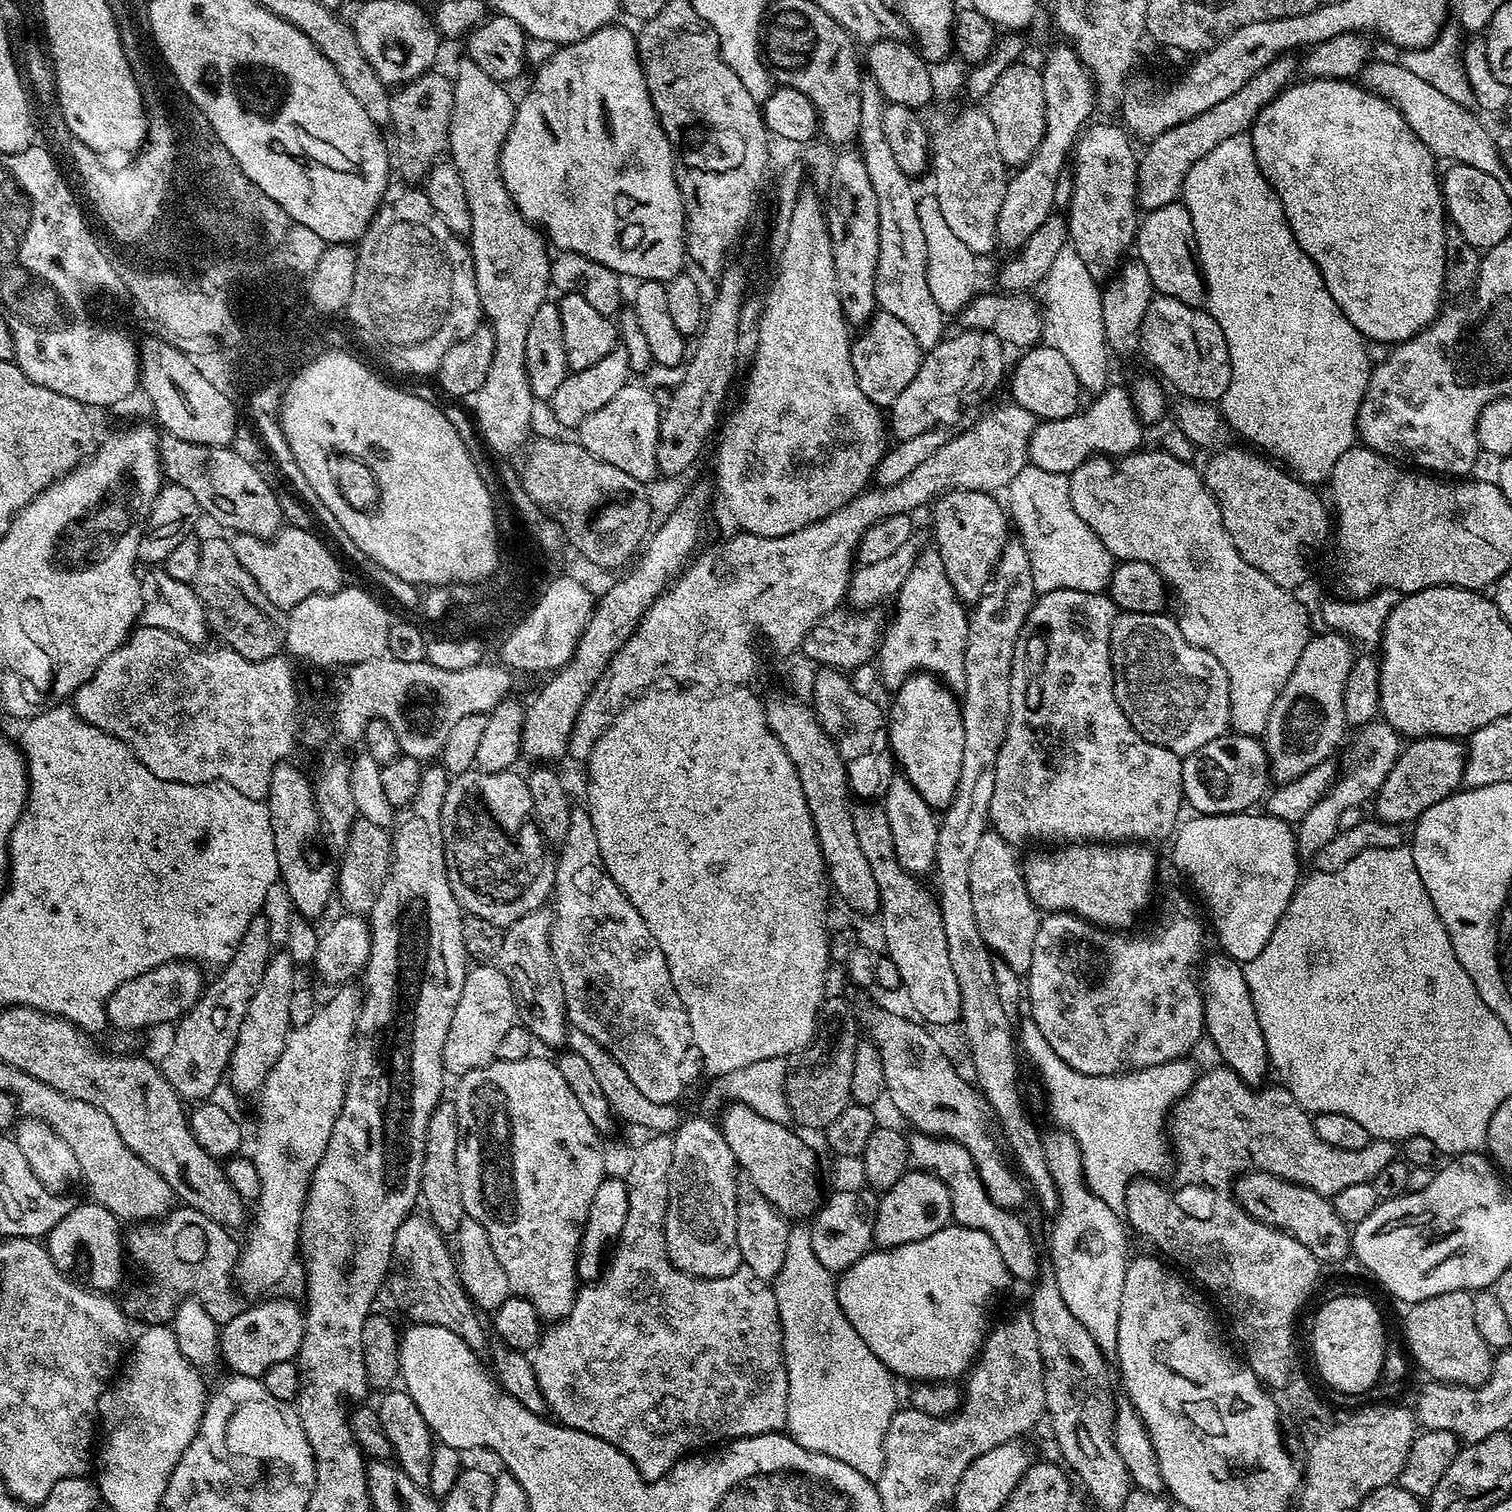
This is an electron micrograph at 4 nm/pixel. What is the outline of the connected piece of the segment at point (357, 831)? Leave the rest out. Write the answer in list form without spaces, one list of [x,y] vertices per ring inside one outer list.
[[[357,819],[352,823],[348,839],[343,841],[344,857],[338,864],[338,900],[344,903],[343,911],[353,916],[367,917],[374,902],[385,895],[384,883],[392,868],[392,841],[389,829],[374,826],[374,822]]]

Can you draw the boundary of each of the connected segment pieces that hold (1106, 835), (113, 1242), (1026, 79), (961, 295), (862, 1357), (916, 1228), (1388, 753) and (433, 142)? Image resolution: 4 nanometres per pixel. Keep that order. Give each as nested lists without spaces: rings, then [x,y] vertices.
[[[1052,588],[1048,590],[1045,596],[1043,593],[1037,599],[1036,603],[1032,605],[1032,613],[1028,615],[1028,624],[1031,627],[1041,628],[1042,631],[1048,632],[1048,641],[1044,644],[1044,677],[1040,680],[1040,705],[1029,716],[1024,712],[1020,712],[1020,710],[1013,711],[1012,719],[1008,725],[1008,732],[1004,735],[1004,744],[1000,747],[1000,753],[998,754],[998,762],[994,770],[994,798],[990,798],[990,810],[988,811],[991,827],[1007,844],[1021,846],[1020,844],[1026,843],[1027,840],[1064,840],[1060,842],[1152,842],[1148,840],[1169,839],[1168,841],[1171,841],[1174,833],[1177,831],[1178,819],[1176,820],[1176,815],[1180,812],[1180,804],[1182,808],[1182,805],[1185,803],[1184,787],[1182,786],[1184,761],[1177,752],[1171,752],[1154,742],[1150,742],[1146,738],[1142,738],[1142,734],[1138,734],[1138,730],[1126,718],[1126,714],[1118,702],[1118,698],[1116,697],[1116,681],[1118,676],[1114,671],[1114,653],[1112,650],[1112,630],[1116,626],[1117,619],[1118,609],[1116,604],[1113,602],[1111,595],[1105,594],[1104,592],[1083,592],[1082,590],[1070,590],[1069,588]]]
[[[77,1203],[68,1211],[66,1218],[58,1222],[58,1226],[48,1231],[46,1247],[50,1258],[62,1270],[74,1267],[76,1255],[80,1252],[81,1258],[84,1259],[84,1272],[88,1275],[87,1287],[101,1294],[112,1294],[115,1293],[115,1288],[119,1289],[126,1280],[126,1253],[122,1224],[113,1212],[103,1208],[101,1204],[87,1203]]]
[[[1017,62],[1002,73],[990,93],[992,108],[987,109],[988,117],[996,127],[1000,153],[1004,163],[1009,166],[1027,164],[1038,150],[1046,130],[1046,98],[1042,92],[1042,72],[1039,67],[1031,68],[1024,63]]]
[[[921,195],[918,200],[918,216],[922,222],[922,230],[926,234],[928,246],[928,285],[930,294],[938,302],[945,314],[958,314],[961,309],[978,295],[976,288],[976,263],[978,257],[966,246],[966,242],[958,239],[958,234],[946,226],[946,218],[942,218],[942,210],[938,206],[935,195]]]
[[[796,1224],[789,1229],[785,1261],[782,1264],[782,1270],[779,1271],[772,1282],[776,1305],[780,1311],[780,1325],[784,1335],[784,1365],[788,1375],[788,1423],[786,1432],[794,1442],[798,1442],[798,1446],[802,1446],[811,1452],[826,1454],[830,1458],[838,1458],[838,1462],[846,1462],[846,1466],[851,1466],[853,1470],[858,1470],[858,1474],[862,1474],[866,1479],[875,1482],[879,1480],[884,1470],[884,1439],[888,1433],[890,1422],[896,1417],[898,1411],[898,1403],[896,1404],[897,1381],[892,1373],[888,1371],[888,1367],[876,1357],[874,1350],[870,1350],[870,1346],[866,1346],[866,1342],[862,1342],[858,1330],[854,1330],[854,1326],[846,1318],[846,1314],[838,1302],[835,1275],[826,1270],[822,1262],[815,1257],[812,1230],[804,1226],[806,1225]]]
[[[909,1170],[894,1187],[887,1189],[881,1196],[884,1197],[880,1200],[880,1209],[875,1209],[872,1227],[873,1241],[881,1249],[925,1240],[930,1238],[930,1234],[938,1234],[938,1230],[953,1223],[950,1190],[930,1172]]]
[[[1371,722],[1365,724],[1362,732],[1364,732],[1364,748],[1368,751],[1364,756],[1364,761],[1353,772],[1346,773],[1341,780],[1339,777],[1324,799],[1314,806],[1314,810],[1310,810],[1310,814],[1306,814],[1306,818],[1300,820],[1298,827],[1295,829],[1296,844],[1300,849],[1301,857],[1315,858],[1328,843],[1337,839],[1342,810],[1346,810],[1348,807],[1359,808],[1367,805],[1367,800],[1369,803],[1380,791],[1392,767],[1396,765],[1396,760],[1400,757],[1402,737],[1388,723]]]
[[[429,70],[411,84],[401,87],[392,96],[391,127],[396,128],[400,152],[408,159],[408,172],[414,179],[423,181],[432,171],[432,165],[449,151],[449,133],[454,114],[454,84],[437,70]]]

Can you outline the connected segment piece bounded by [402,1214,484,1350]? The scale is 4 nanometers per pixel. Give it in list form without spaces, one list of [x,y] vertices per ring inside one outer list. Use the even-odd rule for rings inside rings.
[[[416,1214],[406,1216],[402,1229],[404,1235],[402,1240],[402,1246],[404,1242],[404,1308],[408,1311],[409,1321],[418,1324],[435,1324],[458,1334],[458,1338],[462,1338],[466,1346],[477,1350],[483,1349],[484,1328],[480,1325],[479,1318],[481,1317],[460,1284],[457,1261],[449,1245],[447,1248],[440,1240],[419,1240],[416,1236],[435,1237],[437,1230],[427,1215],[413,1215]]]

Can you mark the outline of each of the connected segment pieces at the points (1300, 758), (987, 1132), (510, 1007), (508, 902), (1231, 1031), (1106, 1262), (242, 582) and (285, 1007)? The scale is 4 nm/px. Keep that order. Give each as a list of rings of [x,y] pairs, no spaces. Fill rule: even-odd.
[[[1325,631],[1325,636],[1313,635],[1309,640],[1294,674],[1288,680],[1286,696],[1292,701],[1288,704],[1288,713],[1284,716],[1284,737],[1280,740],[1280,745],[1270,752],[1270,772],[1273,777],[1277,776],[1277,781],[1287,782],[1296,780],[1302,774],[1306,774],[1314,766],[1329,763],[1332,755],[1340,748],[1340,743],[1344,740],[1344,731],[1350,728],[1344,709],[1344,695],[1347,688],[1347,676],[1354,665],[1352,659],[1353,641],[1337,632]]]
[[[868,1008],[864,1012],[864,1020],[862,1016],[863,1031],[864,1028],[868,1031],[867,1039],[879,1050],[882,1058],[887,1099],[892,1099],[893,1106],[913,1124],[911,1127],[915,1131],[925,1132],[927,1136],[938,1136],[942,1140],[950,1140],[953,1144],[961,1144],[974,1158],[982,1184],[986,1186],[993,1202],[1009,1210],[1020,1210],[1024,1199],[1027,1196],[1029,1199],[1030,1192],[1021,1173],[1013,1165],[1013,1169],[1008,1165],[1008,1160],[1004,1157],[999,1142],[996,1141],[996,1132],[992,1129],[992,1122],[994,1126],[992,1107],[969,1081],[968,1085],[960,1077],[959,1070],[952,1065],[952,1060],[944,1053],[943,1046],[927,1032],[929,1029],[923,1023],[912,1020],[903,1020],[902,1017],[895,1016],[884,1008]]]
[[[480,962],[469,967],[468,977],[462,986],[462,998],[458,998],[454,1018],[450,1018],[450,1031],[446,1034],[446,1046],[442,1050],[445,1073],[459,1078],[497,1059],[499,1043],[517,1023],[516,1008],[516,991],[500,967],[492,962]]]
[[[473,770],[471,772],[464,772],[460,776],[455,777],[451,782],[453,784],[449,783],[447,785],[446,802],[442,804],[442,834],[444,835],[444,849],[446,850],[450,886],[454,890],[456,900],[460,903],[461,909],[467,915],[486,918],[486,922],[494,922],[499,928],[507,929],[508,925],[518,922],[518,918],[522,918],[531,912],[541,911],[545,907],[543,904],[547,900],[549,903],[556,886],[556,860],[553,857],[548,857],[550,848],[544,839],[544,834],[541,832],[539,824],[536,823],[534,798],[528,789],[528,781],[523,775],[519,776],[516,770],[506,772],[481,772]]]
[[[1219,955],[1213,958],[1212,969],[1202,976],[1202,984],[1206,989],[1206,1032],[1210,1040],[1212,1036],[1216,1043],[1216,1048],[1224,1059],[1221,1061],[1248,1084],[1260,1086],[1265,1083],[1264,1075],[1267,1074],[1268,1062],[1270,1063],[1268,1039],[1258,1020],[1258,1010],[1252,1001],[1243,967],[1227,955]]]
[[[1064,1134],[1045,1143],[1045,1156],[1059,1190],[1060,1211],[1050,1236],[1050,1256],[1055,1284],[1066,1308],[1090,1332],[1105,1357],[1119,1357],[1118,1324],[1122,1291],[1128,1268],[1127,1225],[1119,1211],[1095,1196],[1084,1176],[1081,1152],[1075,1140]],[[1120,1215],[1120,1217],[1118,1216]]]
[[[212,536],[208,541],[205,539],[201,543],[200,553],[202,559],[198,566],[198,578],[194,587],[206,610],[206,618],[211,631],[215,635],[217,632],[224,639],[221,641],[227,647],[233,648],[247,660],[269,660],[281,655],[286,648],[286,634],[288,633],[285,613],[276,608],[274,602],[270,602],[270,598],[266,598],[266,594],[262,594],[262,586],[258,586],[258,582],[254,582],[254,578],[250,578],[246,566],[242,566],[242,562],[238,562],[238,557],[234,555],[231,539],[223,540],[220,536]]]
[[[286,950],[277,951],[266,966],[266,974],[262,974],[258,991],[246,1009],[246,1018],[242,1018],[238,1042],[232,1051],[226,1073],[227,1083],[232,1083],[233,1090],[240,1096],[255,1097],[259,1093],[271,1068],[282,1056],[288,1033],[294,1028],[290,1018],[290,998],[298,987],[295,967],[297,965]]]

